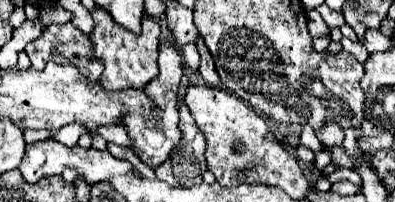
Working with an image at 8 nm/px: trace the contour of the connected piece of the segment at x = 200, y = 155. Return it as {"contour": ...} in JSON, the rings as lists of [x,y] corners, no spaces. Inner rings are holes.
{"contour":[[[178,97],[178,113],[180,113],[180,131],[182,139],[178,147],[172,151],[170,159],[156,167],[156,177],[164,179],[168,185],[196,185],[202,183],[202,175],[208,169],[204,163],[204,133],[196,127],[188,105]]]}

